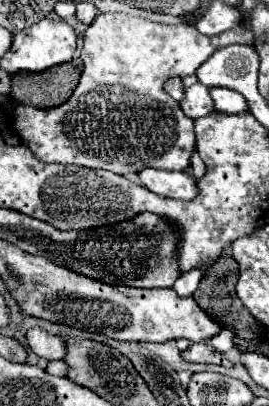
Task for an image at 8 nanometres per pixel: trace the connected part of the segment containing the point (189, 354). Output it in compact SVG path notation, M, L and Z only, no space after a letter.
M203 341L201 343L193 343L189 349L185 349L181 353L181 357L185 361L191 361L191 363L215 363L215 365L223 365L223 367L231 367L233 365L219 351L215 351L213 347L209 347Z

